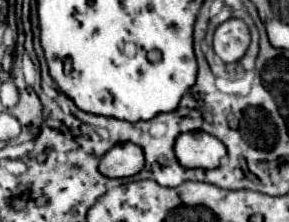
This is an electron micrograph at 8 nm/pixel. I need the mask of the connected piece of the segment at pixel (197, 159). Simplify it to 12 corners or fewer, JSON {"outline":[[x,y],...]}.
{"outline":[[184,132],[174,152],[184,168],[216,168],[226,146]]}

